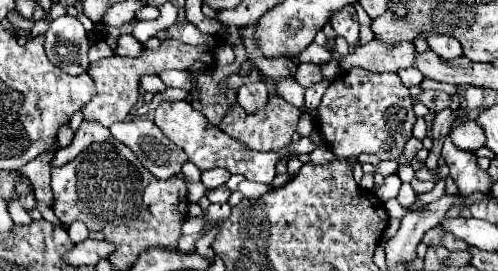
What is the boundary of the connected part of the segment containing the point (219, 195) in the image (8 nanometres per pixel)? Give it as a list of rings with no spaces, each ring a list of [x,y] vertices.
[[[222,185],[216,189],[208,191],[206,197],[210,200],[211,203],[225,203],[228,201],[231,192],[226,188],[225,185]]]

